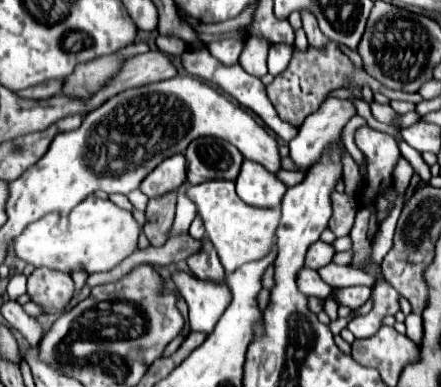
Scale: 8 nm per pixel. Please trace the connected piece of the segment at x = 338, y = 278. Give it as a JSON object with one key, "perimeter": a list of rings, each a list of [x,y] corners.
{"perimeter":[[[333,263],[321,267],[319,275],[325,283],[329,283],[335,289],[351,287],[351,285],[367,285],[367,287],[373,285],[371,275],[365,275],[363,271],[353,269],[353,267],[341,267],[341,265],[333,265]]]}

